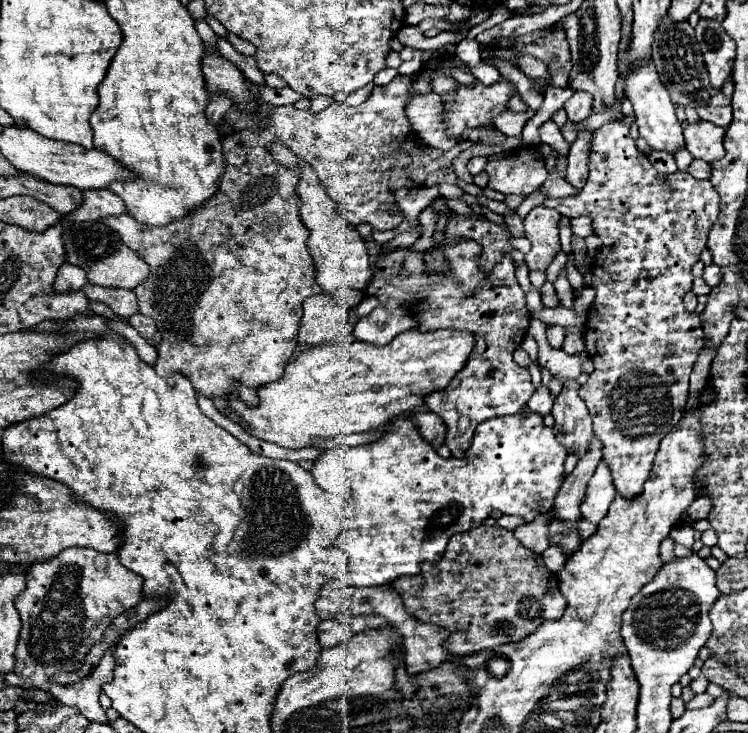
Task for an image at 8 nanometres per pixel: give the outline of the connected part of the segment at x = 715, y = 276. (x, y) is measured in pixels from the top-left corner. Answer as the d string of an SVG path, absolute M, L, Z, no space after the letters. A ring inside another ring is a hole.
M710 264L710 266L704 268L704 274L702 276L704 276L704 282L712 288L712 286L716 286L720 282L722 272L720 272L720 268L716 268L716 264Z

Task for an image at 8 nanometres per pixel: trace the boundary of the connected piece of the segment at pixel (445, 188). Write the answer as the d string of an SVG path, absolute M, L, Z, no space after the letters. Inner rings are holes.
M440 184L440 194L444 198L450 198L450 200L462 200L464 198L464 190L456 184Z

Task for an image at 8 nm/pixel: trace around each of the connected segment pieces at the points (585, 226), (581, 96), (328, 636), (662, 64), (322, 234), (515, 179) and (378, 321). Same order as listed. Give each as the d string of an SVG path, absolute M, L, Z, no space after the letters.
M588 216L572 218L570 228L572 228L572 234L574 234L574 236L582 236L582 238L586 238L586 236L590 236L590 234L592 234L592 226L590 226Z
M576 92L564 104L564 110L566 110L570 122L582 122L592 114L592 96L588 96L586 92Z
M322 620L318 624L318 642L324 648L348 642L350 638L352 638L352 630L338 620Z
M670 18L662 20L660 28L654 34L652 60L656 64L662 84L670 92L670 98L674 104L694 106L702 120L710 120L716 126L726 128L730 124L730 120L732 120L730 100L722 92L718 92L710 86L708 72L706 72L706 66L702 60L702 52L700 52L700 46L696 44L696 38L694 38L694 28L688 22L672 22Z
M276 142L268 150L280 164L284 164L288 168L294 168L294 166L300 168L300 186L298 186L298 194L300 194L300 200L302 200L300 214L302 214L302 222L310 230L308 250L314 258L318 286L328 296L334 296L336 290L342 288L342 286L350 286L354 290L364 290L370 284L372 272L370 272L370 262L368 262L368 252L366 252L364 240L360 238L356 228L350 226L350 222L336 212L336 204L328 198L324 186L320 184L316 172L310 166L300 164L300 160L284 144Z
M532 146L514 150L506 160L488 162L486 172L490 174L488 186L505 196L532 194L546 180L548 174L544 158Z
M390 300L388 304L374 308L356 324L354 338L374 346L386 346L400 332L414 328L412 318L400 306L400 302L396 304L396 300Z

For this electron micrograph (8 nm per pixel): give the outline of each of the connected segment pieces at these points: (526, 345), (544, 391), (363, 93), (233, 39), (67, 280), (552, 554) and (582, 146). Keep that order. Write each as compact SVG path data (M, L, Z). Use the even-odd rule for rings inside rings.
M527 334L520 347L528 353L532 361L537 362L540 366L538 362L538 346L534 338L532 338L532 336Z
M540 384L540 386L536 388L536 392L532 394L532 398L527 402L528 408L530 408L532 412L540 414L542 418L552 412L552 404L554 404L554 398L552 398L550 390L548 390L544 384Z
M368 84L368 86L364 86L364 88L360 88L360 90L356 90L356 92L350 92L350 94L346 94L346 96L342 96L344 100L348 100L352 106L356 106L356 104L362 104L366 98L368 98L368 94L370 94L370 90L374 88L374 84Z
M228 34L228 42L230 42L230 44L232 44L240 54L246 54L246 56L254 56L254 54L256 54L256 50L258 50L252 42L242 40L242 38L234 36L234 34Z
M62 264L58 268L58 274L56 274L56 280L54 280L54 292L78 292L84 288L86 284L86 272L78 266L72 266L72 264Z
M550 544L540 556L542 556L542 560L550 572L560 572L564 568L566 554L562 552L562 548L558 544Z
M580 132L576 142L568 152L566 182L580 190L588 178L588 152L590 152L590 132Z

